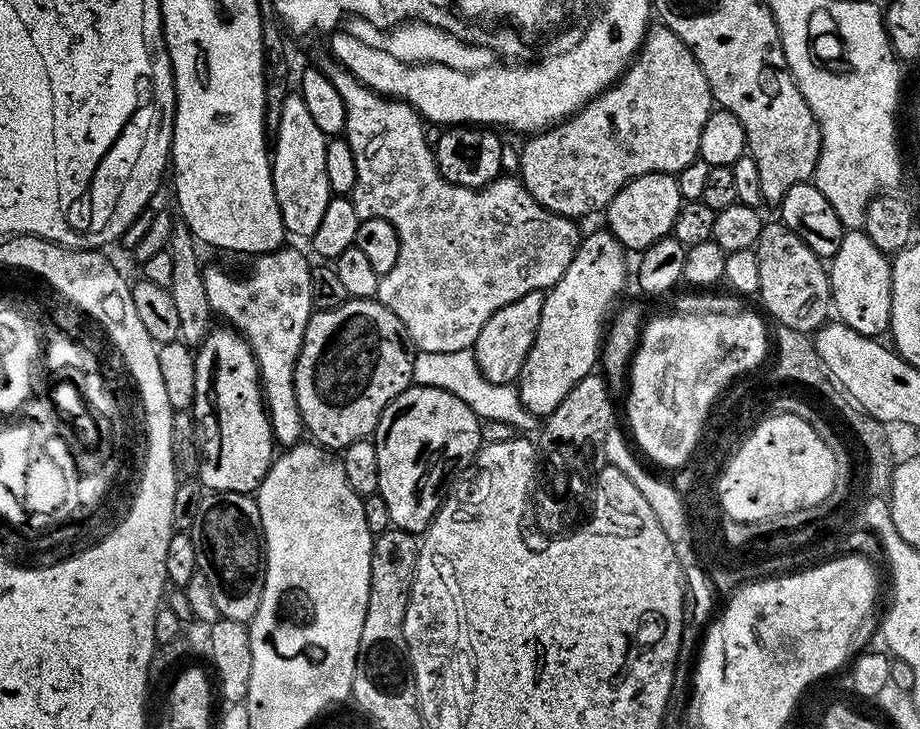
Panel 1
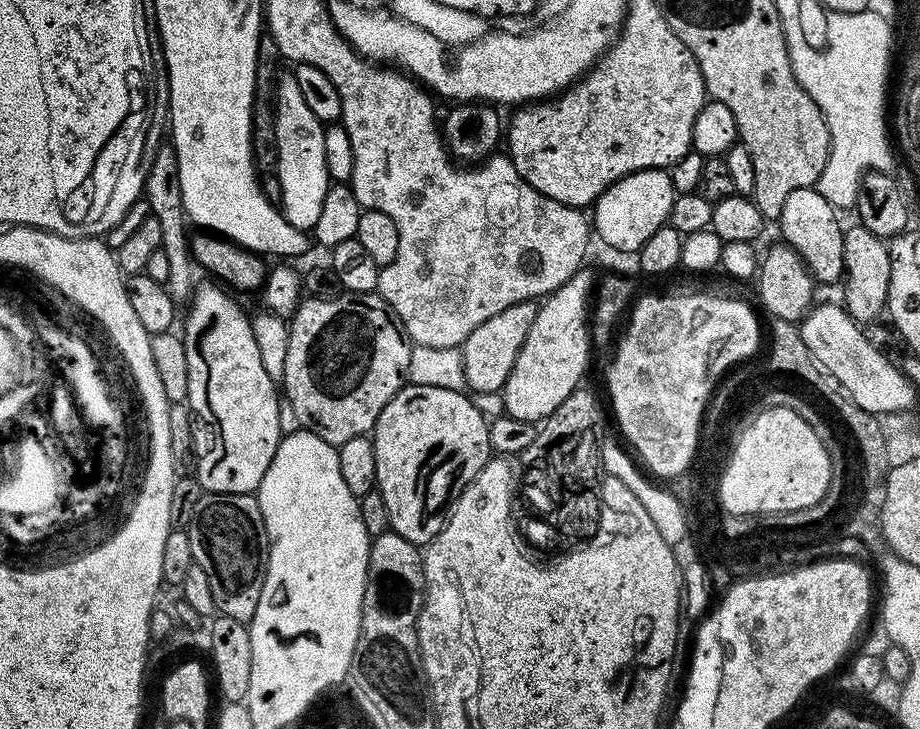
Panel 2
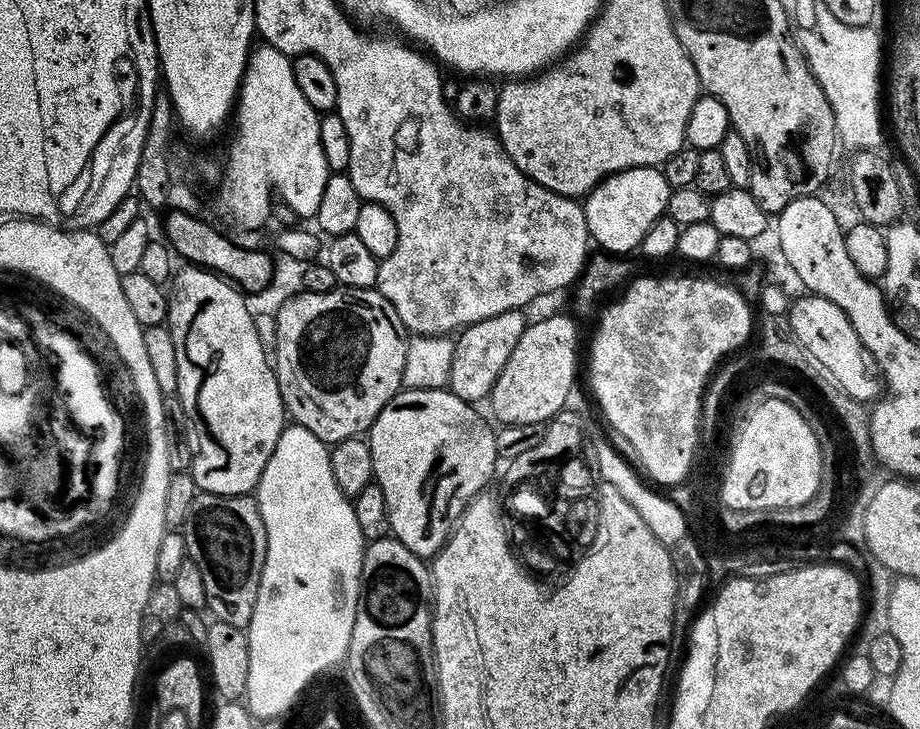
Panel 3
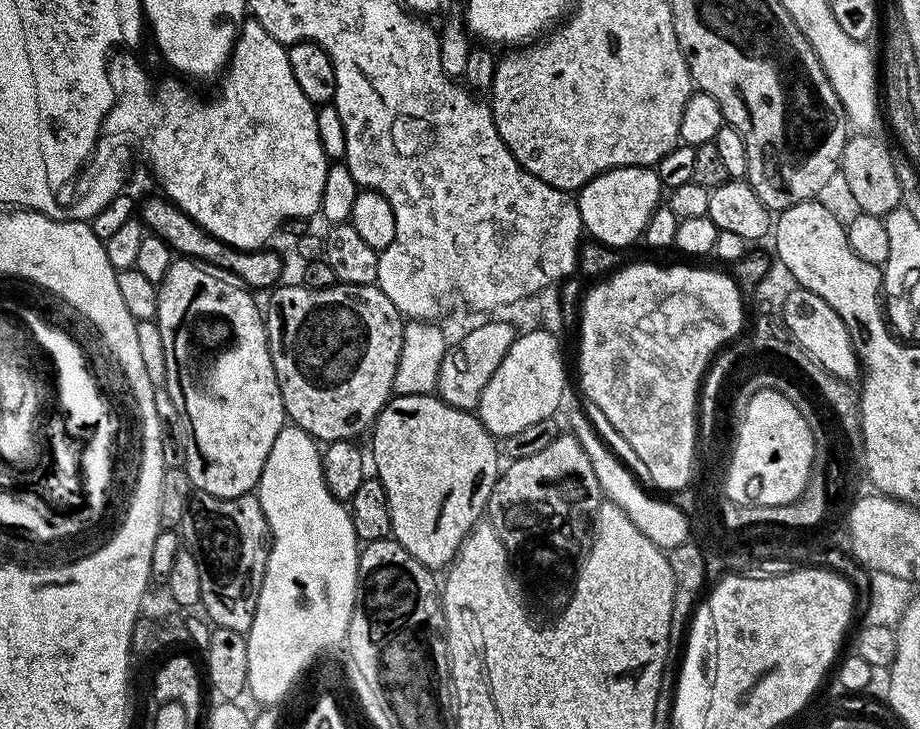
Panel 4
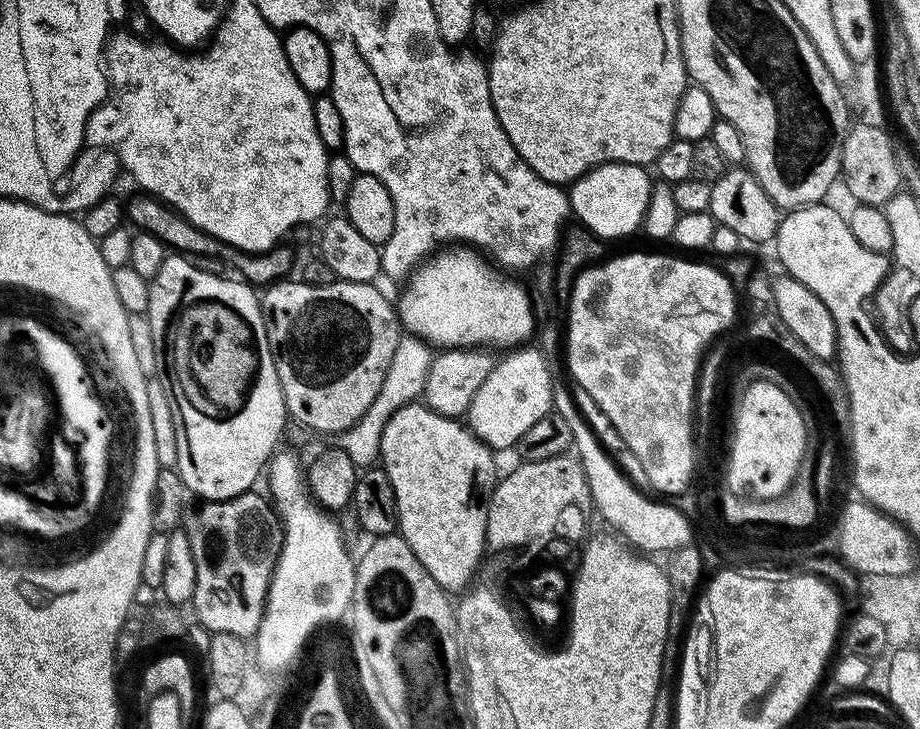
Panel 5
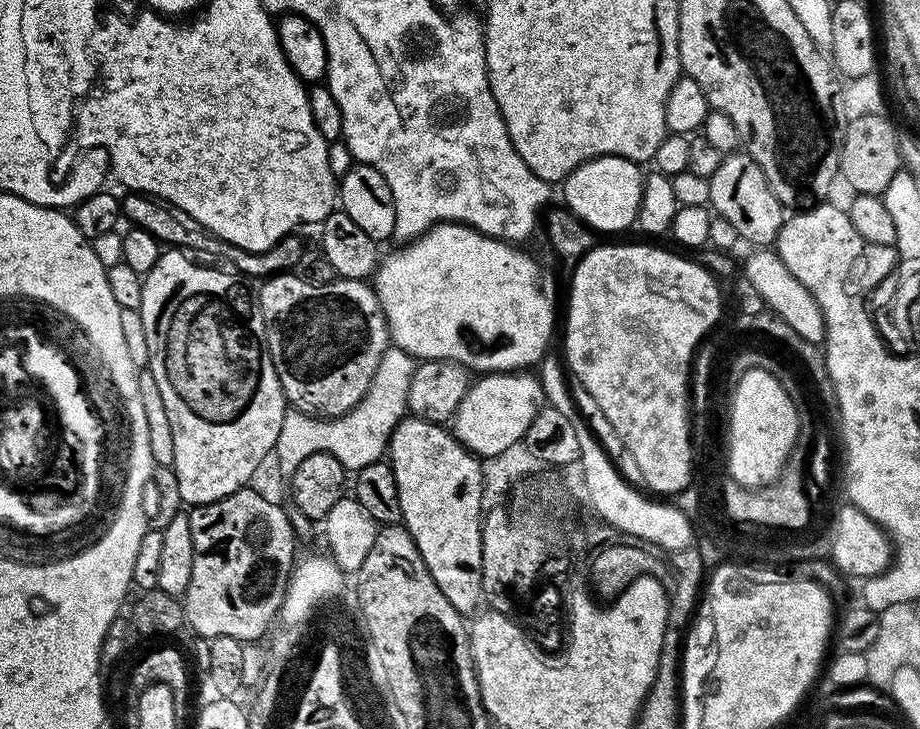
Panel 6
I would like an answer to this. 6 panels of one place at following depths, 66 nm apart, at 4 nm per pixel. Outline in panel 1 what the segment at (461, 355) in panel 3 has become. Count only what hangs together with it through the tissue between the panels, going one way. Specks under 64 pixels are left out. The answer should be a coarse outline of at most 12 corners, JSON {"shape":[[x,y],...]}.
{"shape":[[544,292],[490,314],[471,349],[490,382],[519,381]]}

